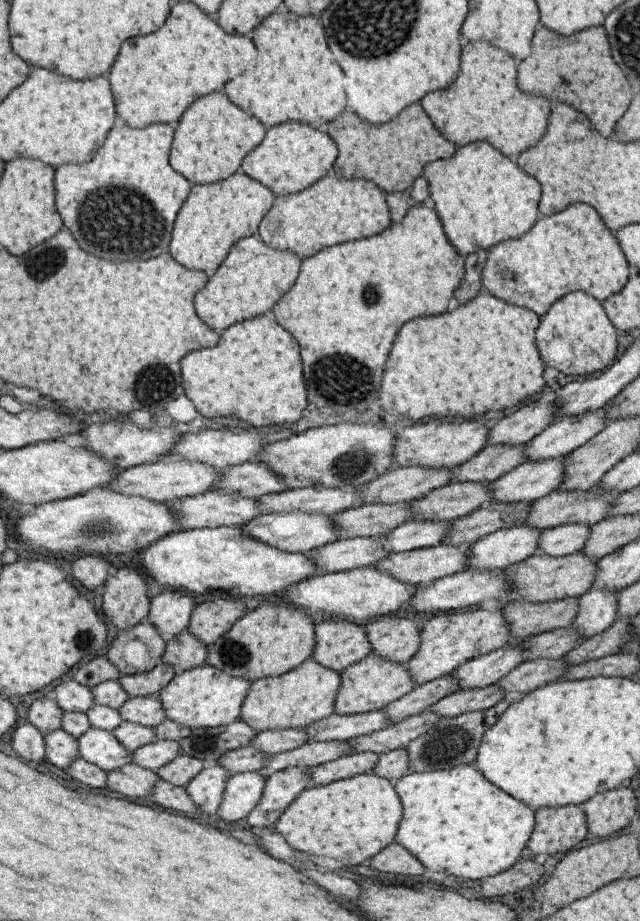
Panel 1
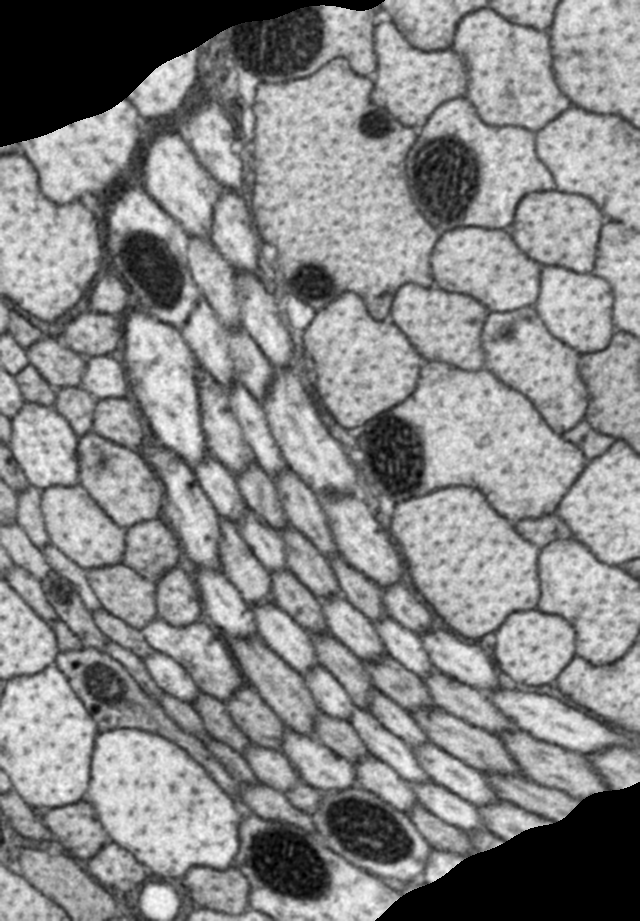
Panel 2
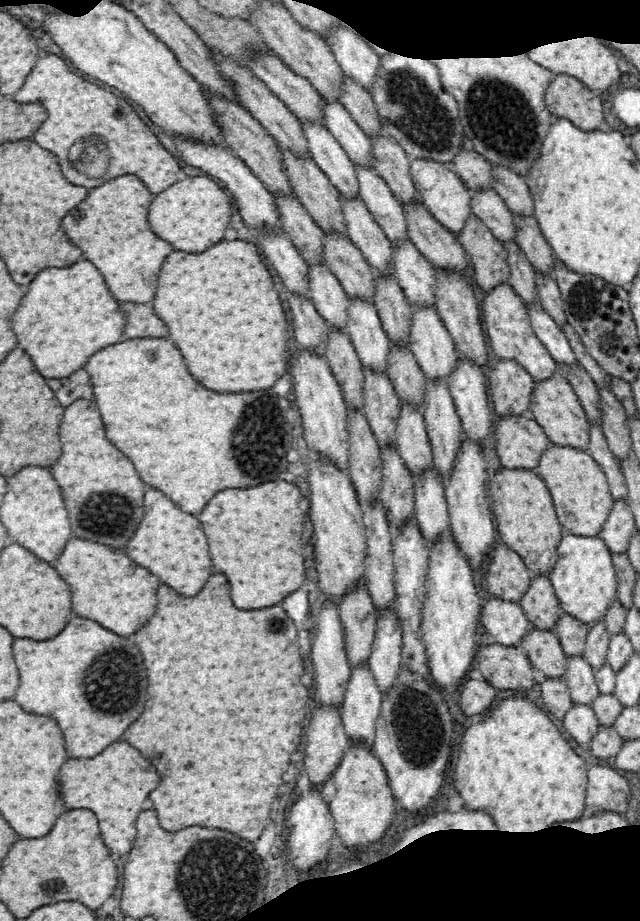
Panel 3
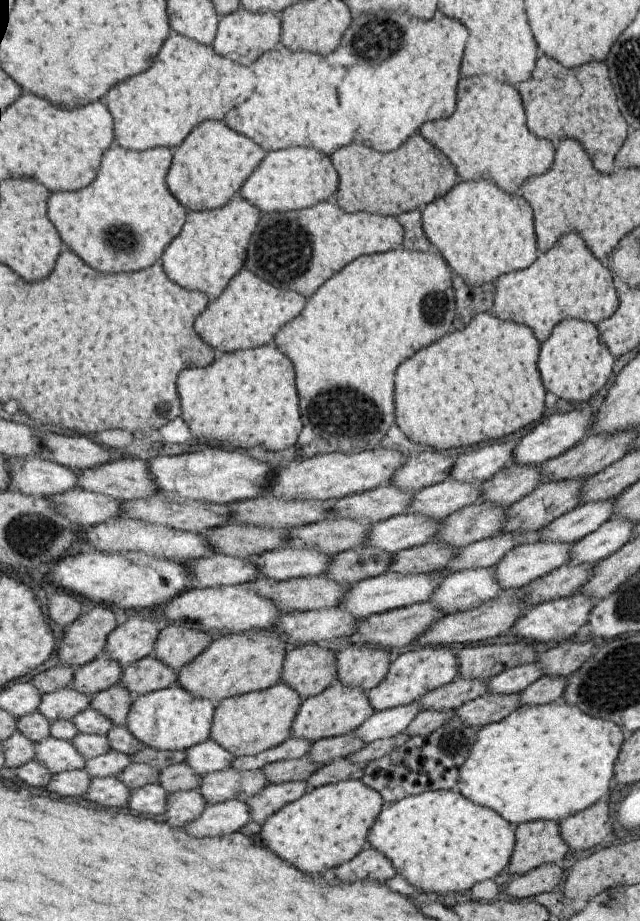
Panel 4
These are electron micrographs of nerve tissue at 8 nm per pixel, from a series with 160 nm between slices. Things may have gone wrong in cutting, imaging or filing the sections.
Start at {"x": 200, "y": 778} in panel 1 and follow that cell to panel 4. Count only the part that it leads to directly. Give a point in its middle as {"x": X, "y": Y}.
{"x": 151, "y": 800}

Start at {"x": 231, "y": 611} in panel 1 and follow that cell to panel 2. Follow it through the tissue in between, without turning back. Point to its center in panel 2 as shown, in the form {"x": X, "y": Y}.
{"x": 115, "y": 420}

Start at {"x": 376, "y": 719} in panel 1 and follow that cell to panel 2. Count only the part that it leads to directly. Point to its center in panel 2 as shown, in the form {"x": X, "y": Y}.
{"x": 71, "y": 572}

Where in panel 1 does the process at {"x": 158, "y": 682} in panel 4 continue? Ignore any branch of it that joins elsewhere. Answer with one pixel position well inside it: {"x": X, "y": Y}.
{"x": 183, "y": 652}

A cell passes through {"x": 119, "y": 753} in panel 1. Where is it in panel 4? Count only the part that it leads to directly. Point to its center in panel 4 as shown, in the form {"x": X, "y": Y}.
{"x": 58, "y": 756}

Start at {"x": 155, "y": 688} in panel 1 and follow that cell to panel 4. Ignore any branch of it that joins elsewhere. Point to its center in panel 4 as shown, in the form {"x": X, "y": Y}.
{"x": 115, "y": 702}

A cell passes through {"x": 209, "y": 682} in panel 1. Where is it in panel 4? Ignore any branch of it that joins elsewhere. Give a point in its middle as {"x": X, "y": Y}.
{"x": 168, "y": 719}

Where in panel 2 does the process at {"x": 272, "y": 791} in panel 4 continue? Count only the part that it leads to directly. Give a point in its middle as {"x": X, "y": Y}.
{"x": 24, "y": 583}

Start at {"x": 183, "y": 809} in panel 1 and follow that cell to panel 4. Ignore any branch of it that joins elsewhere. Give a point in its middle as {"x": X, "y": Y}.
{"x": 103, "y": 791}

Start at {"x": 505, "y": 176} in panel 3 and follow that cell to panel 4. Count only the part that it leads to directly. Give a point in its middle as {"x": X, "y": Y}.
{"x": 545, "y": 690}

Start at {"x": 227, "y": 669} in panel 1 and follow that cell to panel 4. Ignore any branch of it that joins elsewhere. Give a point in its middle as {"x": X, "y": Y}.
{"x": 238, "y": 664}

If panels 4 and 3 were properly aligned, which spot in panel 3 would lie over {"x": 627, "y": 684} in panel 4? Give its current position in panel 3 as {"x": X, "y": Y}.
{"x": 516, "y": 135}

